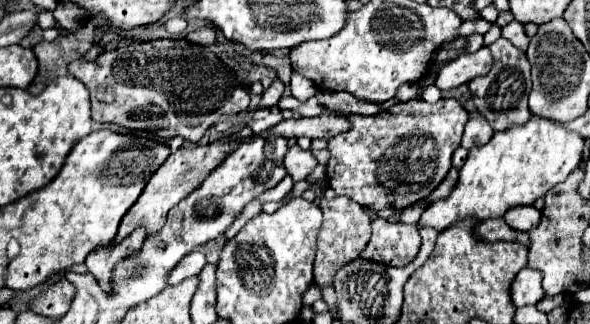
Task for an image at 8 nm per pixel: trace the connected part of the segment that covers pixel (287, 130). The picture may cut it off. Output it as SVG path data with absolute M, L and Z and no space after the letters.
M324 112L320 116L314 118L298 118L298 120L282 120L280 124L274 126L274 132L286 138L300 138L300 136L308 136L308 138L324 138L330 140L340 132L348 132L350 130L350 122L342 116L336 116L332 112Z

